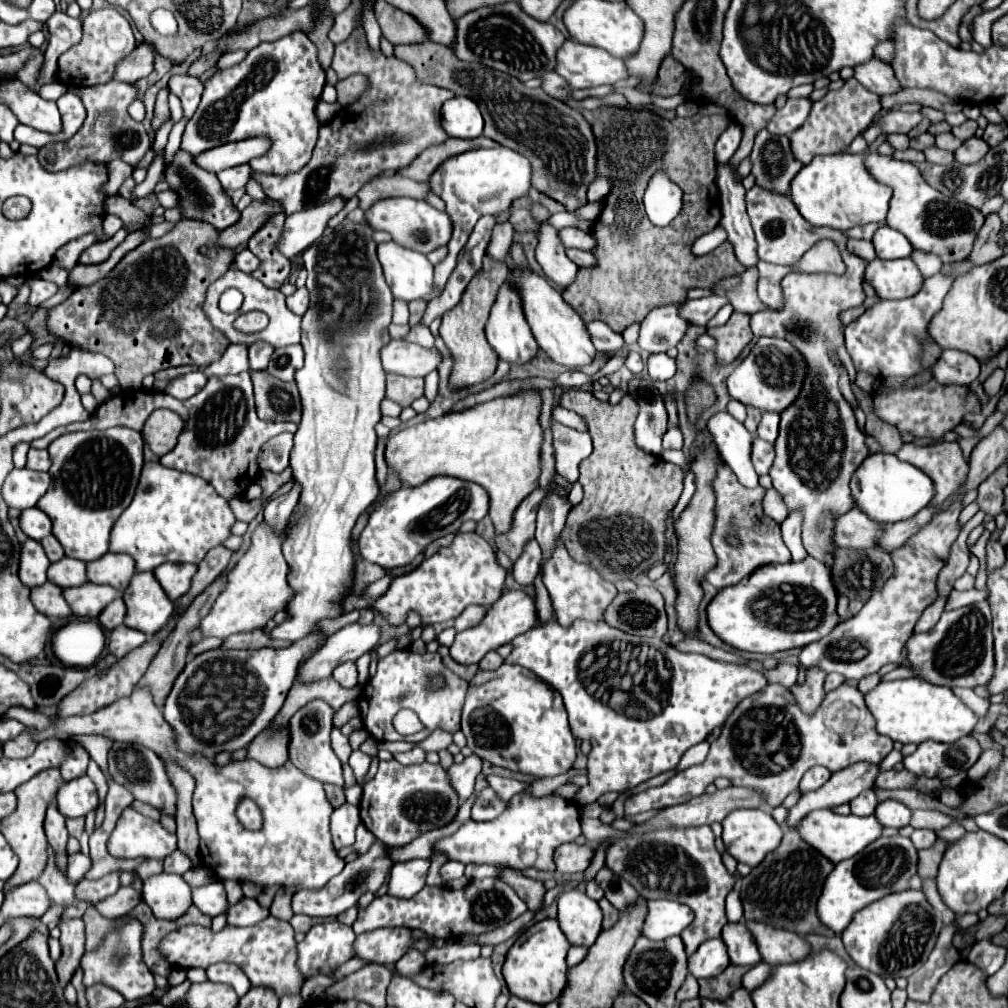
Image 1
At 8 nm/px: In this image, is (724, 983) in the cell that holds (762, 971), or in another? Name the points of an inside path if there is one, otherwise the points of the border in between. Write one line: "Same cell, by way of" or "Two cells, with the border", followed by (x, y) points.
Two cells, with the border (743, 986), (743, 976), (750, 969), (752, 969), (752, 966)

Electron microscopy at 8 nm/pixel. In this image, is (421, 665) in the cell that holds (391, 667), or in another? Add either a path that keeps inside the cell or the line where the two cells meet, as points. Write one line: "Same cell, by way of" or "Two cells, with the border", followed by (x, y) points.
Same cell, by way of (419, 672)

